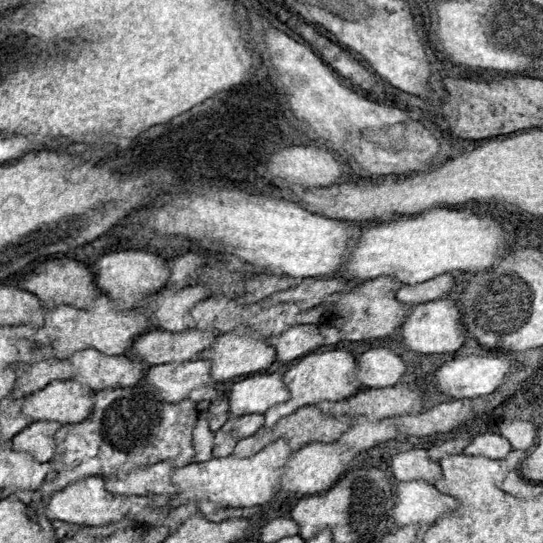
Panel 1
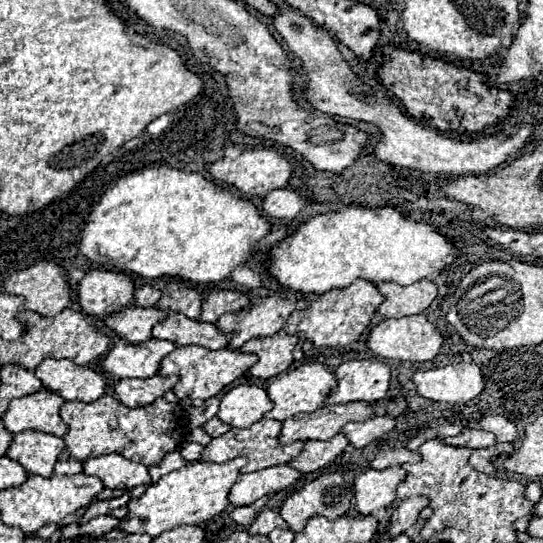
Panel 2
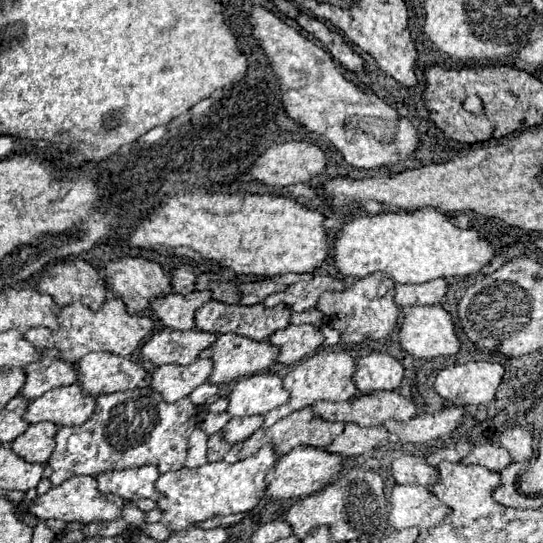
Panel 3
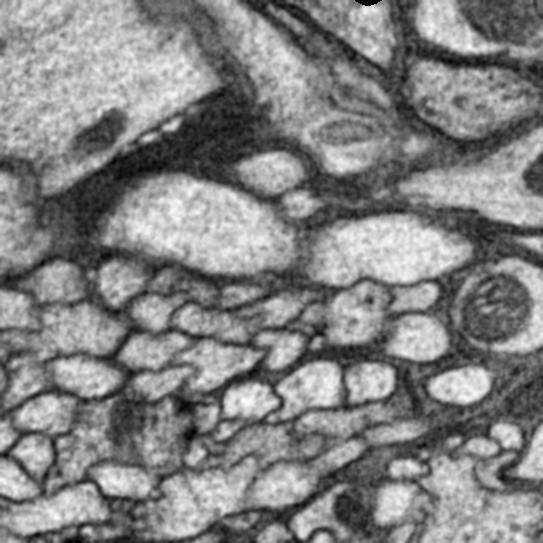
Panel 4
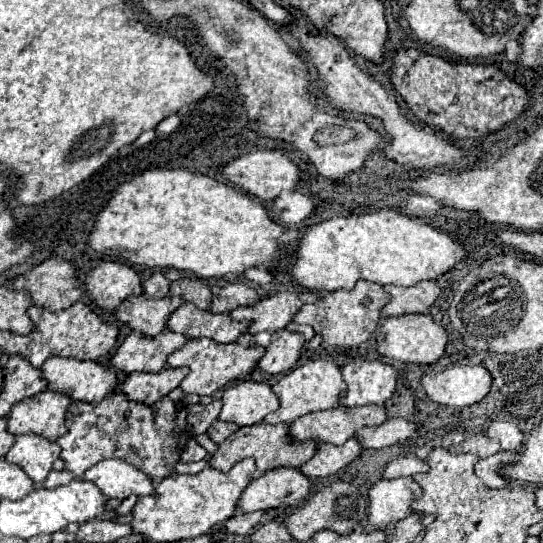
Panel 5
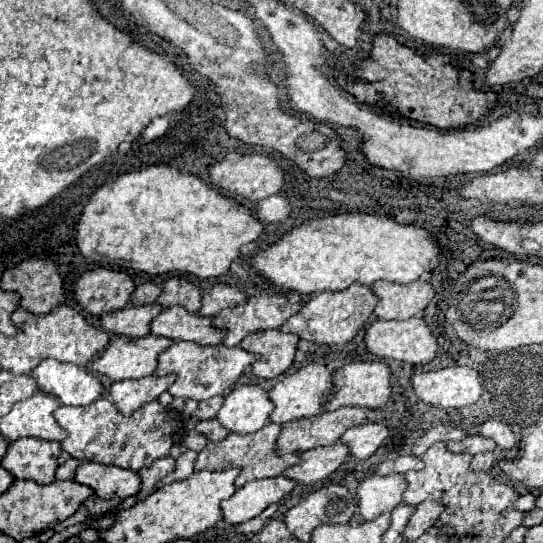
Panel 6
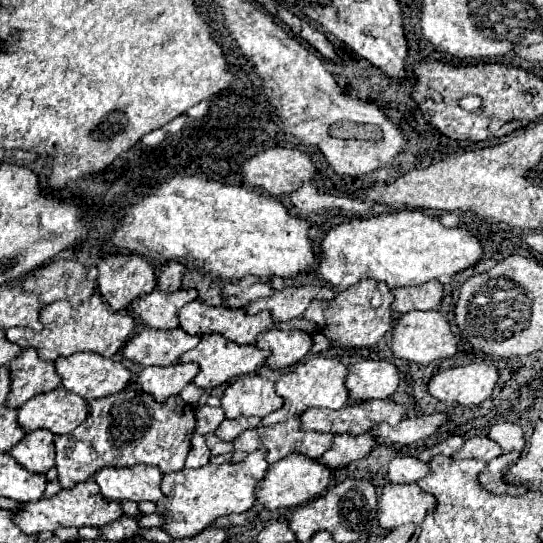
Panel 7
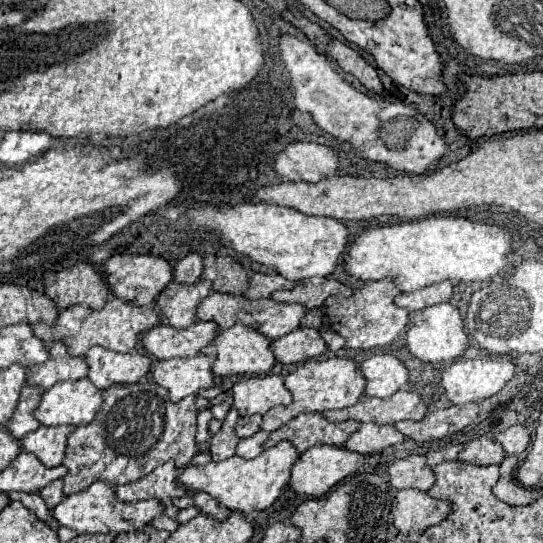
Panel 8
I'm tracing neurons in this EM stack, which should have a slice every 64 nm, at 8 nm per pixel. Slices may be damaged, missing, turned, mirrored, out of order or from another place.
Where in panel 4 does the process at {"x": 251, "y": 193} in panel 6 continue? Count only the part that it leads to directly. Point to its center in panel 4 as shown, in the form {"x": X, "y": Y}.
{"x": 270, "y": 173}

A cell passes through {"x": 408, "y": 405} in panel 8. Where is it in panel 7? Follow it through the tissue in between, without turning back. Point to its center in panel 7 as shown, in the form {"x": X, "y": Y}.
{"x": 361, "y": 419}

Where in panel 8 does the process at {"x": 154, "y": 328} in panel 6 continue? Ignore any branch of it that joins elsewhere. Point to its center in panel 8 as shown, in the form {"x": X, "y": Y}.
{"x": 275, "y": 320}

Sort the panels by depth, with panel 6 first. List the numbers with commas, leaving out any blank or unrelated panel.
6, 2, 5, 4, 7, 3, 1, 8

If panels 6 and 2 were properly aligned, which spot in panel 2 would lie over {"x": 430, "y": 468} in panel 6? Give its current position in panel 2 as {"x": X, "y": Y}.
{"x": 425, "y": 460}

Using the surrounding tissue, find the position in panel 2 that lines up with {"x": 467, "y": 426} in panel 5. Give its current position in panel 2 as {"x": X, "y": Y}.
{"x": 464, "y": 420}

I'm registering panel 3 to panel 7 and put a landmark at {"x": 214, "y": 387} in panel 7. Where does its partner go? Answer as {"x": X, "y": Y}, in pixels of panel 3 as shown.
{"x": 220, "y": 388}

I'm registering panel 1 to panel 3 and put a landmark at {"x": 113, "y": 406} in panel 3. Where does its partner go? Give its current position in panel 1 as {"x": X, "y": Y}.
{"x": 107, "y": 405}

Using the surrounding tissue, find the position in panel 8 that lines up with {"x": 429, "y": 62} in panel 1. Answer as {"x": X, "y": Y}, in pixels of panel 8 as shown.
{"x": 429, "y": 54}

